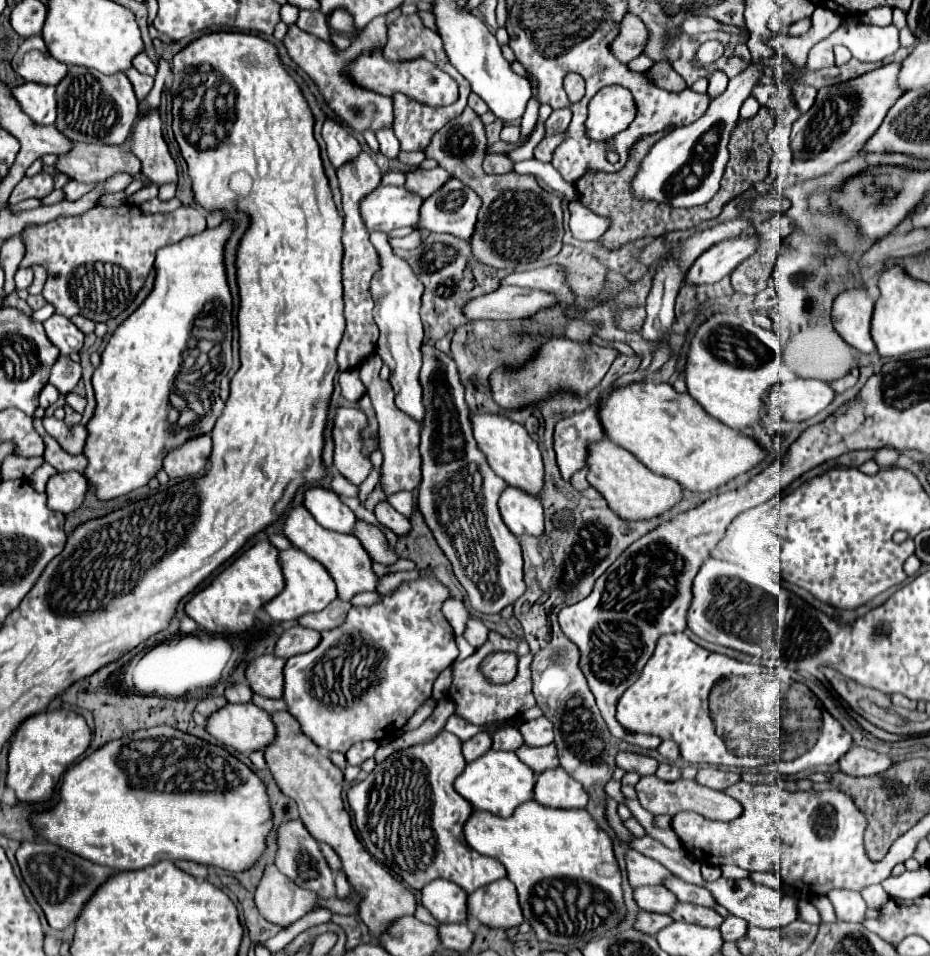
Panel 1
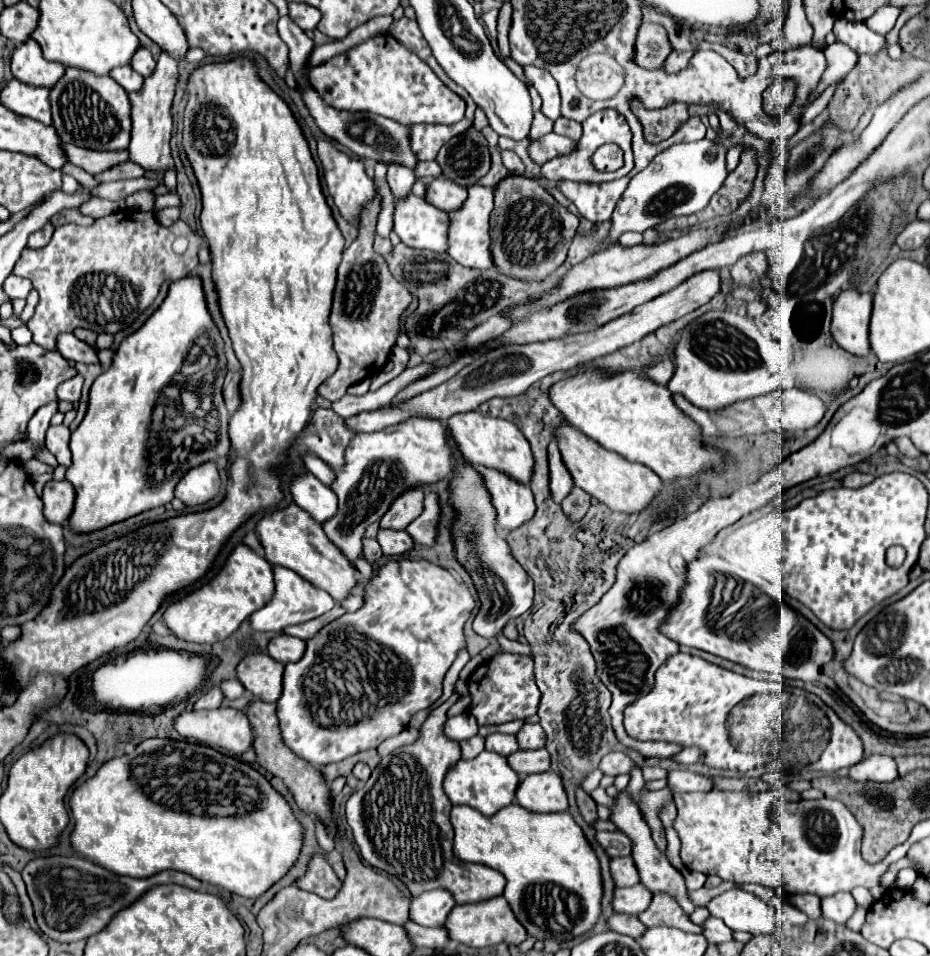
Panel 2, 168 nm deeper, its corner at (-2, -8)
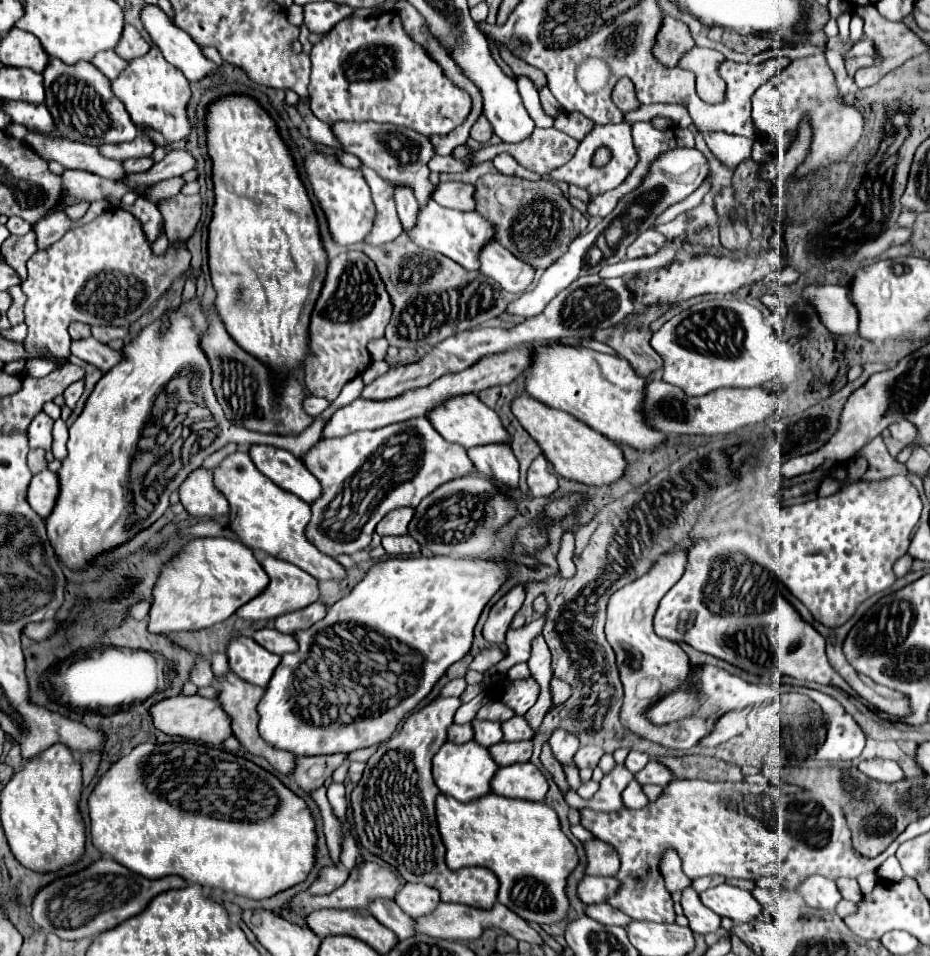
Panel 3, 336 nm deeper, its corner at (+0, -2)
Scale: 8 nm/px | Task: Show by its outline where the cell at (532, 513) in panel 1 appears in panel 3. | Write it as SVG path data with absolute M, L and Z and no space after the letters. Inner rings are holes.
M508 443L478 445L468 451L478 473L488 479L500 481L506 487L518 487L518 461Z

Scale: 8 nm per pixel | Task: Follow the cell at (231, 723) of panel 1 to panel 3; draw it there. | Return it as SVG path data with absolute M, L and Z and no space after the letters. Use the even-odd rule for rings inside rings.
M176 695L176 697L156 701L150 707L150 717L158 731L172 737L184 737L190 741L206 743L206 745L222 745L228 737L232 737L230 717L224 713L220 703L216 699L206 699L200 695L192 695L192 697Z

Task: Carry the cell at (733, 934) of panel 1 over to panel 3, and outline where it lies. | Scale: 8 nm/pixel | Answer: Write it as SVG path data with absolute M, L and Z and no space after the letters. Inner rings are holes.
M688 887L684 893L682 893L682 909L684 909L684 915L688 917L690 921L690 929L694 933L712 933L720 927L720 917L716 913L710 913L710 909L706 909L698 897L698 893Z

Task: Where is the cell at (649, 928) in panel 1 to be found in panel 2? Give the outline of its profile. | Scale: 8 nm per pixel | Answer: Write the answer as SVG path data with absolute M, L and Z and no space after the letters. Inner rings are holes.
M616 913L610 921L610 929L616 931L616 933L622 933L622 935L630 935L634 939L640 939L640 935L644 935L644 923L638 921L636 915L622 915L622 913Z

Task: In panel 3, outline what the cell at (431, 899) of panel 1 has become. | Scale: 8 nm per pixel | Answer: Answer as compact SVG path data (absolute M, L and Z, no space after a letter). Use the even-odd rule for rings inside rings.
M406 883L394 897L398 907L408 913L410 917L420 917L430 911L440 903L440 895L436 889L422 885L422 883Z

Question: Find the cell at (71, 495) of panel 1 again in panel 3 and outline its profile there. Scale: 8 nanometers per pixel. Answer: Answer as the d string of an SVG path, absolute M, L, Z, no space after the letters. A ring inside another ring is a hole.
M44 469L36 473L28 485L28 503L42 519L46 519L54 509L54 499L58 497L58 491L58 475Z

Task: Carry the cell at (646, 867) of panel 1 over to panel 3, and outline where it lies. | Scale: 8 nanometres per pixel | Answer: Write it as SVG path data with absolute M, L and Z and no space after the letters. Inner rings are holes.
M598 839L584 841L582 845L586 851L586 875L608 875L608 877L612 877L618 871L620 859L618 859L618 853L612 845L598 841Z

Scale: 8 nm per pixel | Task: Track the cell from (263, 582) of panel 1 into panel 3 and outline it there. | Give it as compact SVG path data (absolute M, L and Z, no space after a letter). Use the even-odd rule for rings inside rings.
M226 537L192 539L160 571L148 613L148 631L170 633L212 627L226 621L240 605L262 593L266 585L268 575L250 547Z

